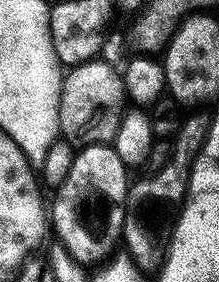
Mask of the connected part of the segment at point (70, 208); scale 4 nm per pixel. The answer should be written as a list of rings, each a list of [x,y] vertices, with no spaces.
[[[92,144],[81,148],[71,162],[71,174],[56,189],[54,200],[51,200],[51,228],[56,239],[65,247],[71,258],[82,266],[100,265],[114,255],[119,241],[122,239],[121,227],[125,224],[125,209],[129,198],[131,183],[130,169],[119,158],[119,154],[108,144]]]

